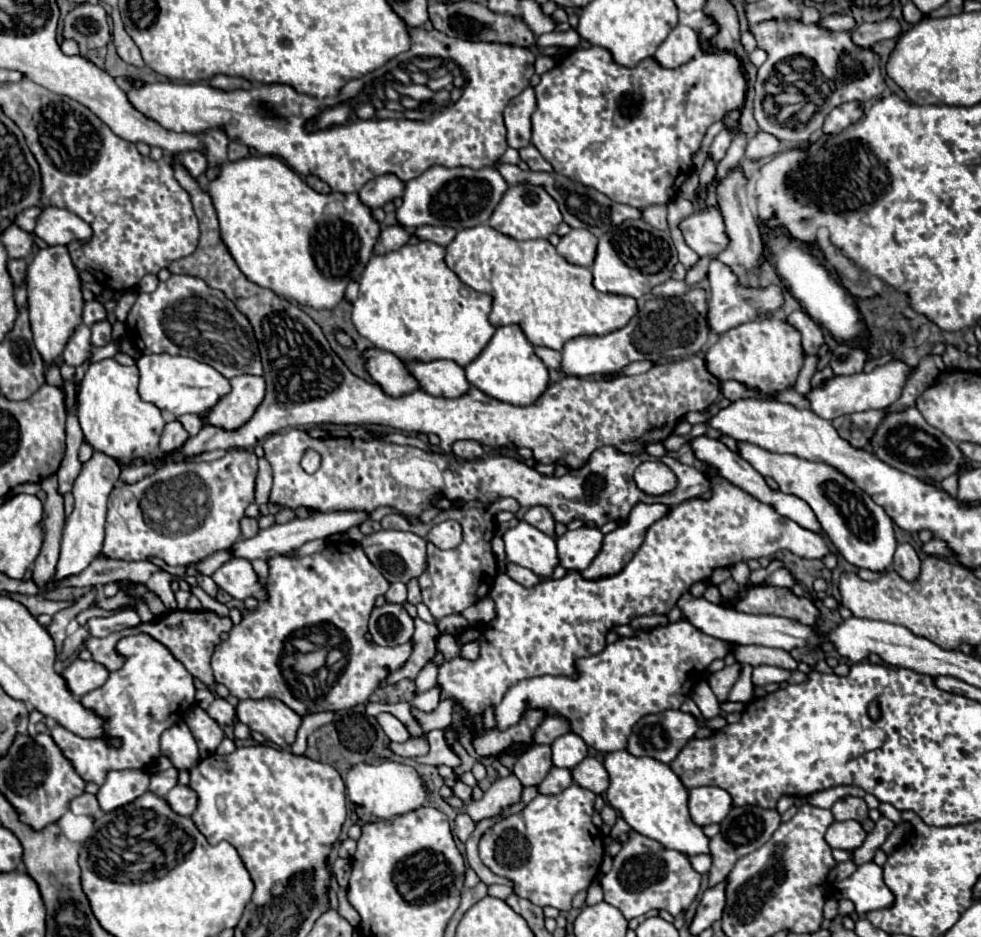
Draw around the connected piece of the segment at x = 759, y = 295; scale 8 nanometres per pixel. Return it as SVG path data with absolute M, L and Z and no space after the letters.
M718 260L710 262L708 280L710 280L712 296L708 300L706 320L708 320L708 326L710 326L710 334L714 334L714 336L720 336L720 334L724 334L726 330L730 330L734 326L740 326L740 324L756 320L760 316L760 312L776 314L782 308L784 298L782 298L782 290L778 286L768 286L768 288L752 288L752 286L748 286L748 288L742 288L742 286L736 284L734 272L728 266L724 266L722 262L718 262Z

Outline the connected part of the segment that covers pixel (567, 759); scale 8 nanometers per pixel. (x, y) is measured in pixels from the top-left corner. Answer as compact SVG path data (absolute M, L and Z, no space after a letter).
M570 732L552 742L552 762L558 768L574 768L588 754L588 746L578 734Z

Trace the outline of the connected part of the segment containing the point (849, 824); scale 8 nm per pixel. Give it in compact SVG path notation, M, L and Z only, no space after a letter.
M846 820L846 822L832 822L830 828L826 830L826 842L830 844L830 848L842 848L842 850L854 850L858 848L864 838L866 832L862 830L860 822L856 820Z

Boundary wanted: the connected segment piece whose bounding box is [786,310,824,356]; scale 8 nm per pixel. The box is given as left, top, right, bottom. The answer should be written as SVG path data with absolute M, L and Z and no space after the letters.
M796 310L796 312L788 314L786 322L790 322L790 326L794 326L800 332L800 336L802 336L802 350L804 350L806 356L816 354L818 348L824 344L822 328L804 310Z

